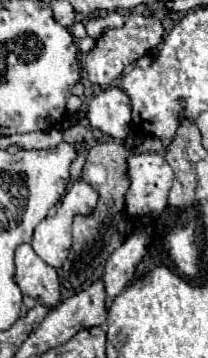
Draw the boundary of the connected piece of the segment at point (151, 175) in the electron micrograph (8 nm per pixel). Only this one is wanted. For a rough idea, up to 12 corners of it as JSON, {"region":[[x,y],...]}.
{"region":[[159,153],[129,157],[127,213],[157,217],[173,171]]}

